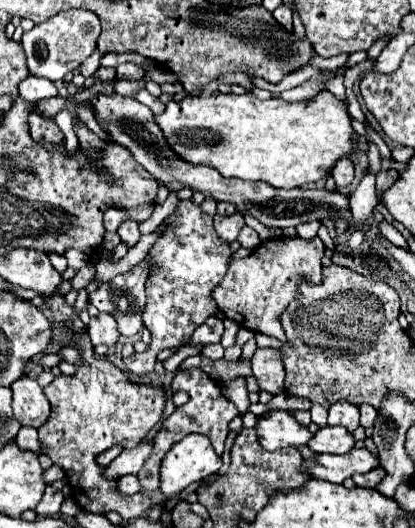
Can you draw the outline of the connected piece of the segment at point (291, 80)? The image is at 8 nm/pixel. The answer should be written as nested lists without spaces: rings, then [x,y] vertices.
[[[307,65],[295,72],[292,72],[291,74],[288,74],[278,84],[271,84],[258,77],[251,77],[251,79],[254,85],[259,87],[260,89],[268,90],[271,93],[281,93],[285,90],[298,86],[299,84],[308,80],[313,75],[317,75],[320,73],[322,73],[322,70]]]

